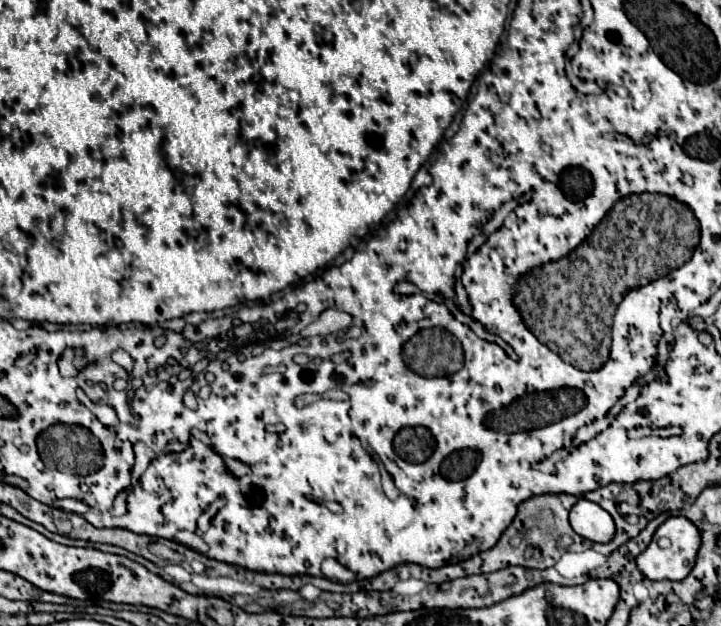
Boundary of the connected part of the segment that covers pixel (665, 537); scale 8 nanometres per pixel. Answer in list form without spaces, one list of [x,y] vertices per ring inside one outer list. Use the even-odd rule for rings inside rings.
[[[683,515],[669,517],[655,531],[649,547],[637,557],[637,565],[647,579],[653,579],[653,581],[659,581],[659,579],[681,581],[689,575],[689,569],[693,569],[693,561],[697,561],[697,549],[699,547],[701,547],[701,531],[695,527],[695,523],[691,523]]]

